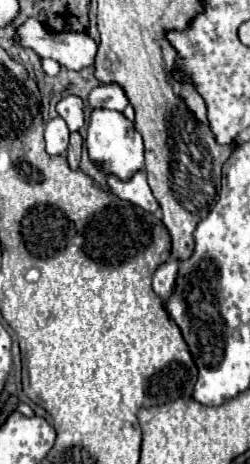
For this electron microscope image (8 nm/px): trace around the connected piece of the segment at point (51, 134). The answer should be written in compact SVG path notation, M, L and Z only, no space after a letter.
M56 116L46 124L46 132L44 132L44 140L46 140L46 152L50 156L58 156L58 154L66 154L68 148L68 126L66 122Z

